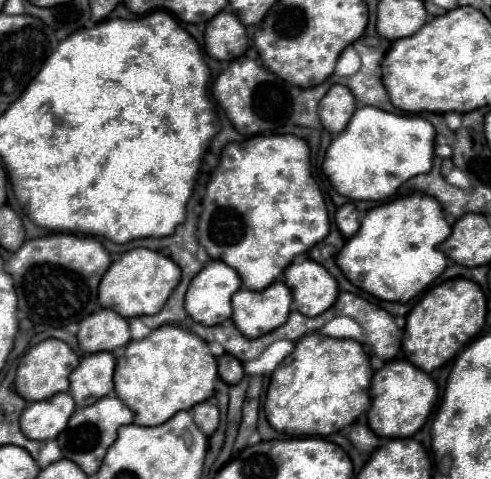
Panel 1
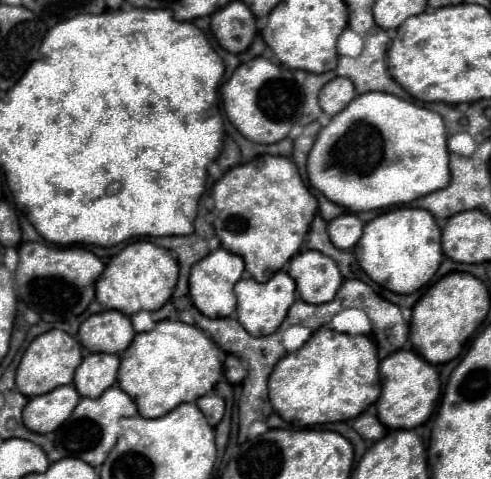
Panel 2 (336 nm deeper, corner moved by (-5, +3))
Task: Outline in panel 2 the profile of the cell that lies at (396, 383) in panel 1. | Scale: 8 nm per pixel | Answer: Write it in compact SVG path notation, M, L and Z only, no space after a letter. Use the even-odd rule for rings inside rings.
M399 349L381 361L379 377L381 377L381 397L377 400L377 417L385 427L413 429L417 425L423 425L431 417L442 395L437 369L431 363L423 361L413 351Z

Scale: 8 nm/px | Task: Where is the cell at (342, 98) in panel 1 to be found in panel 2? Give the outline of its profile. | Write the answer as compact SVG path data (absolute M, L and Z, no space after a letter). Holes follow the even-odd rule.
M335 77L319 91L319 105L327 115L335 115L355 99L355 87L347 77Z

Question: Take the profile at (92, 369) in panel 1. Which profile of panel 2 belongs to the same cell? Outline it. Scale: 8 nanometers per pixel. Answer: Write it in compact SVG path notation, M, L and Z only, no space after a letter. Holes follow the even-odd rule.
M89 353L75 371L75 387L81 397L99 397L115 383L119 357L111 353Z

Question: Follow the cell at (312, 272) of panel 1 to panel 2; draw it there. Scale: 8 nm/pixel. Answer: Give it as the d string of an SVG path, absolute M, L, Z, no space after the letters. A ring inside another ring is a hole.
M319 251L297 253L289 261L287 273L295 279L301 299L311 305L331 301L343 283L337 263Z

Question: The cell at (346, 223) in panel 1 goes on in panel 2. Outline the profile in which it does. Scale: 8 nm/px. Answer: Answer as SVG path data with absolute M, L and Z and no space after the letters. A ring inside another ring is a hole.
M345 213L329 221L327 231L337 249L353 249L363 233L363 221L353 213Z

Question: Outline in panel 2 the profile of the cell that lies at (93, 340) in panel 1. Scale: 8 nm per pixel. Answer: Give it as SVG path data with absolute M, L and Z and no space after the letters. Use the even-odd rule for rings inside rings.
M101 311L79 327L79 341L91 353L121 353L133 337L131 319L119 311Z

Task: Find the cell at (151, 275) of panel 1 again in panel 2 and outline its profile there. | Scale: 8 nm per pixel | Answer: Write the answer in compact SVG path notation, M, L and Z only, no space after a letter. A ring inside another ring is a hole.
M133 241L117 253L97 281L97 303L103 309L119 309L123 315L139 311L157 311L171 297L177 285L179 267L167 249L151 241Z

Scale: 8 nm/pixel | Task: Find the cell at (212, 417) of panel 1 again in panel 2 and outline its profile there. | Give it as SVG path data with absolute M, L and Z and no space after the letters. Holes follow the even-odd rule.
M215 393L205 395L205 397L197 399L197 405L199 405L199 409L203 411L203 415L207 417L207 423L209 423L211 427L215 427L215 425L221 421L223 411L225 411L225 401L223 401L219 395L215 395Z

